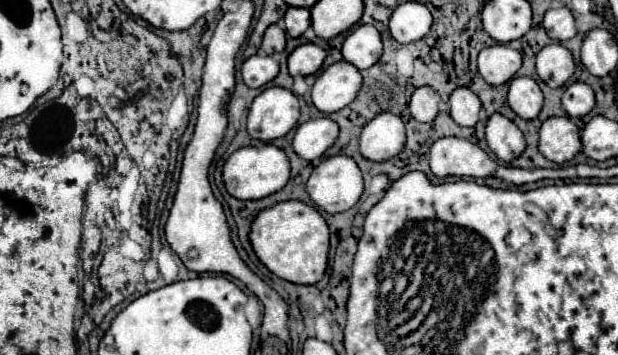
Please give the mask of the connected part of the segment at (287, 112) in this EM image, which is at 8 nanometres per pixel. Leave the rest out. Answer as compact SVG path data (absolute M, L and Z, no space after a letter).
M269 87L249 107L247 131L253 139L273 141L285 137L299 121L299 101L283 87Z

